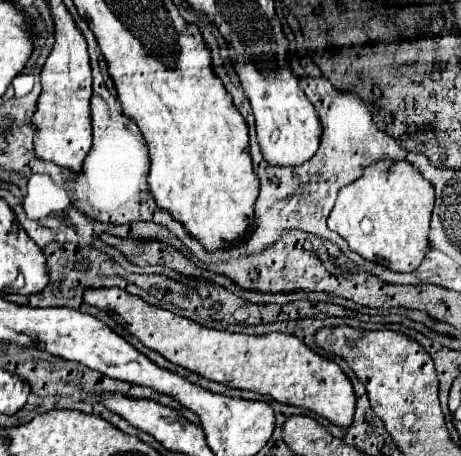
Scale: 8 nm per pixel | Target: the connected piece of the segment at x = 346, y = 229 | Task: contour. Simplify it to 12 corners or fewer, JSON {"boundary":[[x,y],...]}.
{"boundary":[[383,157],[339,191],[329,229],[415,271],[435,189]]}

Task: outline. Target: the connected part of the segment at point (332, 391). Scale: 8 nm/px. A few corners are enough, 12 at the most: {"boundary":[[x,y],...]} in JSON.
{"boundary":[[117,287],[115,311],[175,365],[305,407],[339,427],[355,393],[293,335],[207,329]]}

